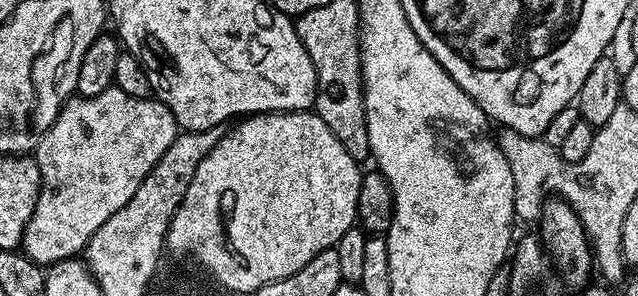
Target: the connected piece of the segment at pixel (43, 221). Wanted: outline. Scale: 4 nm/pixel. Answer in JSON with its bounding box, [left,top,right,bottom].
[21,85,178,265]

